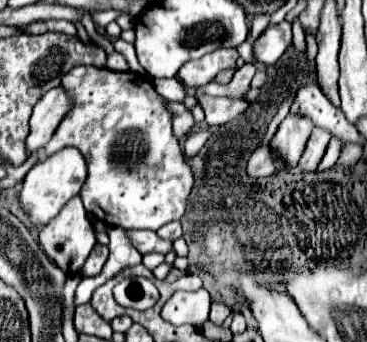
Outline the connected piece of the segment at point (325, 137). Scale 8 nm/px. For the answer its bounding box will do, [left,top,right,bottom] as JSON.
[299,127,331,173]

